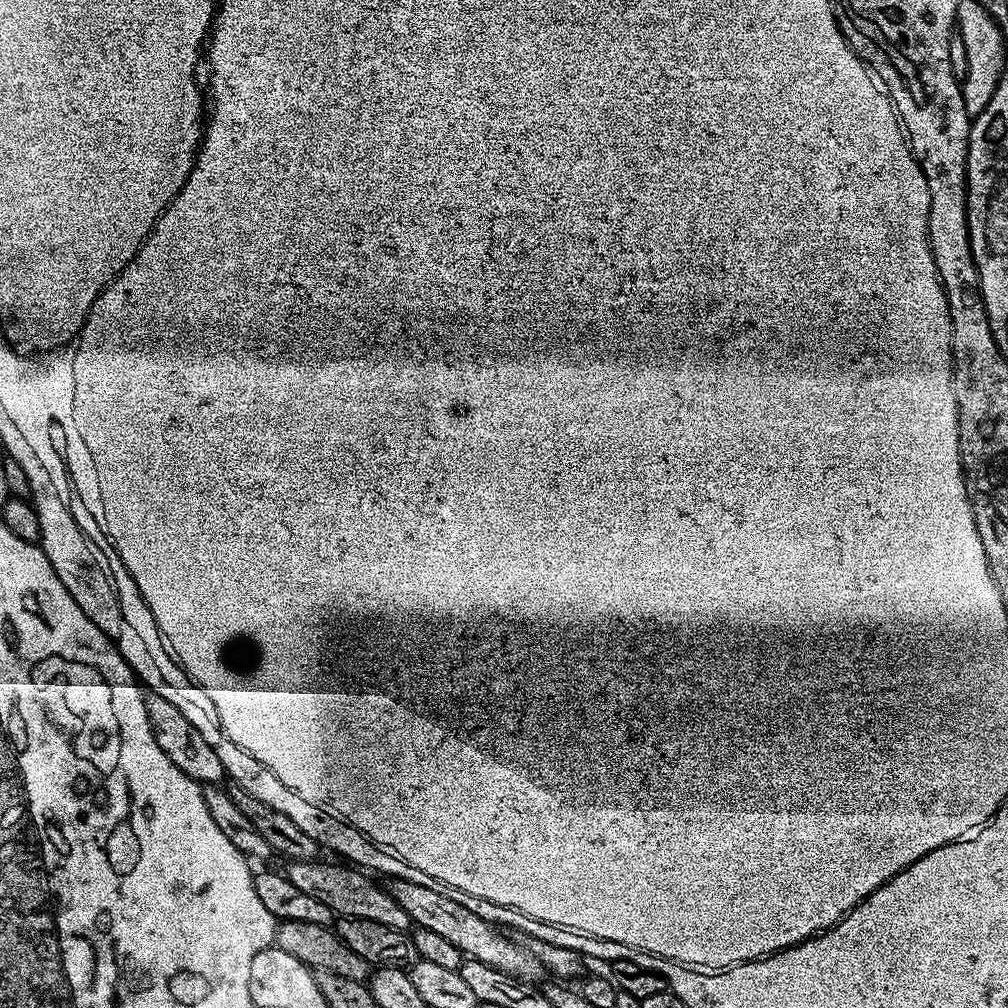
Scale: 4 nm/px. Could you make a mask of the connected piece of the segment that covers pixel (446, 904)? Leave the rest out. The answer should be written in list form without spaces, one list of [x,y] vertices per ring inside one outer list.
[[[391,879],[387,883],[388,893],[411,918],[413,925],[422,929],[435,931],[447,941],[456,946],[463,955],[471,959],[486,962],[491,968],[498,969],[499,972],[514,976],[524,983],[539,983],[541,977],[545,977],[544,967],[534,958],[522,945],[502,936],[499,929],[488,922],[483,922],[478,915],[464,909],[463,905],[451,901],[450,898],[443,897],[442,894],[435,893],[434,890],[415,885],[405,879]]]

